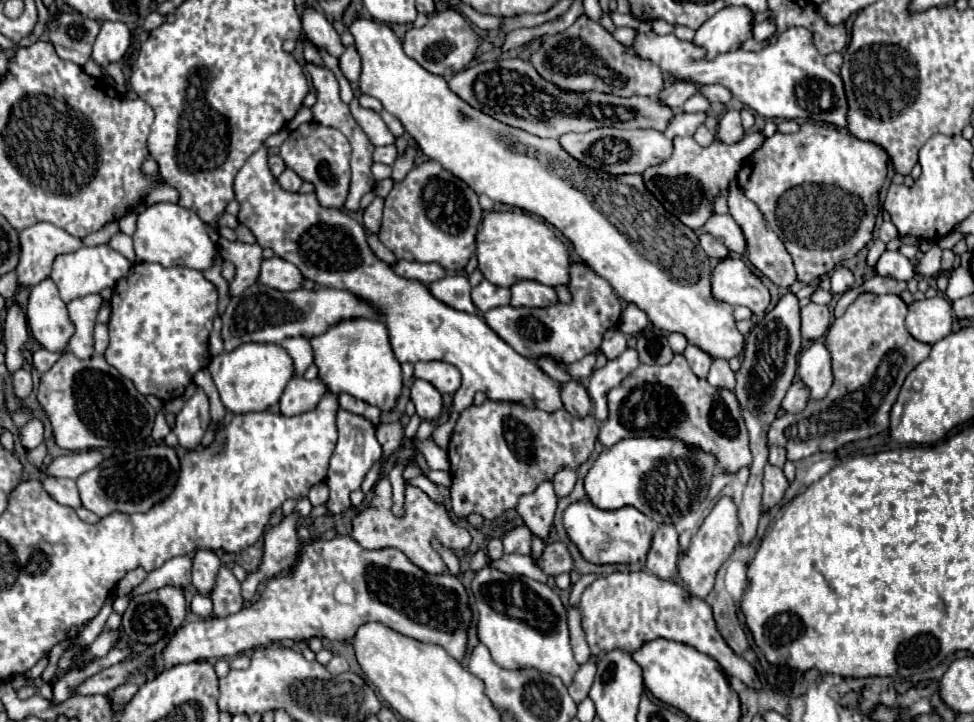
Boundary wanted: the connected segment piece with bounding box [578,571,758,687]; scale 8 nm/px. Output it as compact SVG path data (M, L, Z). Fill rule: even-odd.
M616 571L606 577L602 575L582 591L578 609L582 615L582 629L592 655L612 649L634 651L636 647L640 647L650 639L664 637L670 641L690 645L700 653L710 655L722 665L726 673L738 677L742 683L750 687L758 687L758 677L754 667L742 657L738 657L716 631L710 605L696 597L688 597L684 587L672 581L664 581L656 575L650 575L648 571L638 571L638 573Z

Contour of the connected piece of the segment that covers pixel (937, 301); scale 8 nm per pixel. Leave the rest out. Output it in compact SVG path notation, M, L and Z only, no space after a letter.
M944 297L914 301L908 307L906 329L922 343L936 343L952 331L952 305Z

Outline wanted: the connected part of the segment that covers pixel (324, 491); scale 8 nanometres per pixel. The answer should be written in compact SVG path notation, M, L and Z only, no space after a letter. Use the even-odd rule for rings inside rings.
M318 483L316 487L310 489L308 493L308 499L310 503L316 507L316 505L324 505L328 501L328 485L326 483Z

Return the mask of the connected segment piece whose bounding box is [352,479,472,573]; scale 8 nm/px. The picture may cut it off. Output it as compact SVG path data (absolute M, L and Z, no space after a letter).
M380 479L376 485L376 495L370 501L370 505L358 513L358 517L354 519L354 531L352 537L366 549L384 549L384 547L396 547L400 549L414 565L418 565L420 569L428 571L428 573L444 573L446 565L440 559L440 555L432 549L430 539L436 537L442 541L444 547L452 549L452 551L462 551L470 545L472 537L466 529L458 527L452 523L452 519L448 517L446 509L442 503L432 501L424 491L420 491L418 487L410 487L406 485L406 515L404 517L394 517L392 515L392 485L388 479Z

